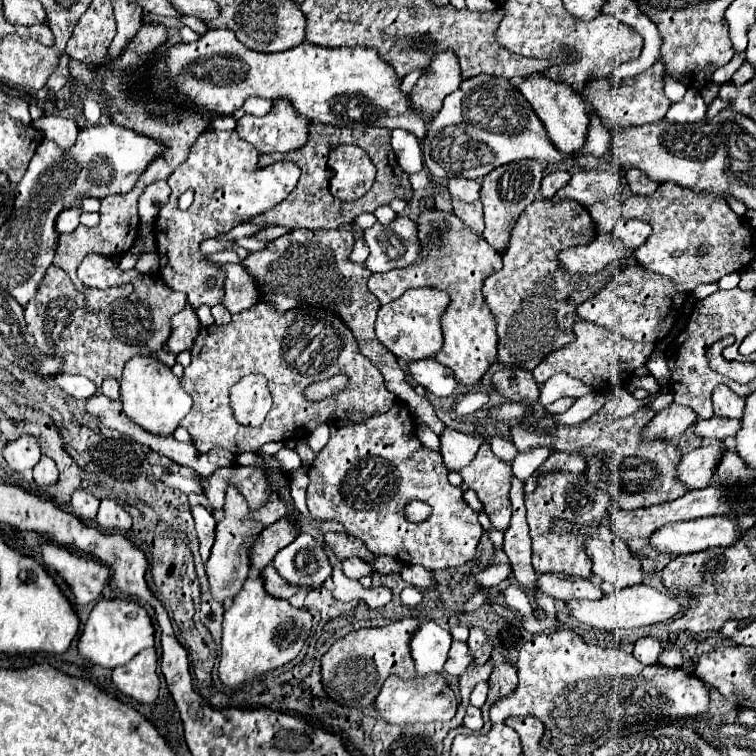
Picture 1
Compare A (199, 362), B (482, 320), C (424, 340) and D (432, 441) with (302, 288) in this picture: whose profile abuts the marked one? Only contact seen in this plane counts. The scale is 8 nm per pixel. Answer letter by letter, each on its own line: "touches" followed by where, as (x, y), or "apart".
A: touches (349, 331)
B: touches (371, 291)
C: touches (378, 339)
D: touches (429, 428)

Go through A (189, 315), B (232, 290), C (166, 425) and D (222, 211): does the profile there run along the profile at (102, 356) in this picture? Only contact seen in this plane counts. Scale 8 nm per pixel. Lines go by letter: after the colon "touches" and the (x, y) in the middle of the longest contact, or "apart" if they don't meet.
A: touches (170, 325)
B: apart
C: touches (130, 359)
D: touches (176, 290)

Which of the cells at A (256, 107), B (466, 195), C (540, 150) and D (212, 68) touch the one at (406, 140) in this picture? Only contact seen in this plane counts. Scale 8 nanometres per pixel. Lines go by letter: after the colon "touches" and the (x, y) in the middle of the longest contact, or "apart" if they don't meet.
A: apart
B: apart
C: touches (421, 154)
D: touches (407, 131)

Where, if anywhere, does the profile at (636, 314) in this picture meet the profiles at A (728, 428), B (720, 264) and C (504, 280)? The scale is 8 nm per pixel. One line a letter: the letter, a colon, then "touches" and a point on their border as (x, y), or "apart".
A: apart
B: touches (663, 275)
C: touches (589, 298)

